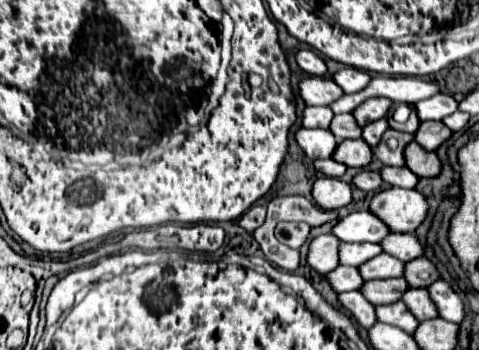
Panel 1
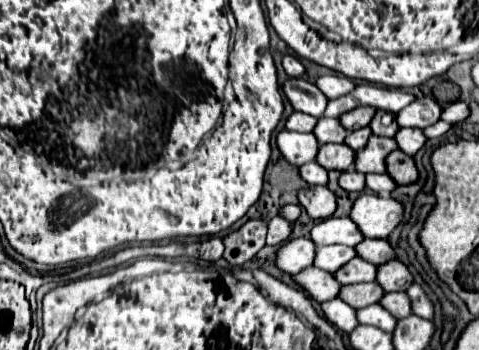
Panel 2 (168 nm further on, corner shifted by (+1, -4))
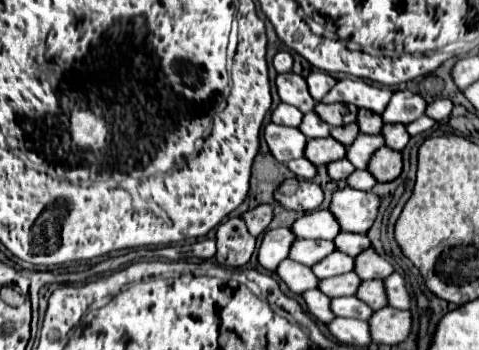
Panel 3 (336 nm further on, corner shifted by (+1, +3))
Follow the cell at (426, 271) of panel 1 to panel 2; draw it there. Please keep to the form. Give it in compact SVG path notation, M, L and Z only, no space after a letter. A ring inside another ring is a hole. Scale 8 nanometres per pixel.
M389 260L389 262L377 266L375 282L385 292L391 292L391 290L405 290L405 286L409 286L413 282L413 278L405 264L401 264L399 260Z

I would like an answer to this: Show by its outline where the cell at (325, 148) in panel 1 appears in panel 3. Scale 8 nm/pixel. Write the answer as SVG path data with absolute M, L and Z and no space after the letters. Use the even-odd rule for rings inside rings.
M269 123L265 127L265 141L271 149L271 155L281 163L287 163L291 159L299 159L305 155L307 137L295 127Z

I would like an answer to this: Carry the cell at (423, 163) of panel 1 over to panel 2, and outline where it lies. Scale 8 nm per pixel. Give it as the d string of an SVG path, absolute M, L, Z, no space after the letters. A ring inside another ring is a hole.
M393 150L391 156L385 158L385 164L387 164L387 174L395 180L395 184L403 186L403 184L413 184L419 176L417 168L415 168L415 162L411 156L399 152L399 150Z

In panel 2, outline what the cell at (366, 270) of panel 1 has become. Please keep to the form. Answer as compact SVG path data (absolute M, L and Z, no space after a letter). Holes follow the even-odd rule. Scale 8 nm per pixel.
M353 258L343 268L339 268L333 276L339 284L357 284L357 282L373 282L377 266L367 264L365 260Z

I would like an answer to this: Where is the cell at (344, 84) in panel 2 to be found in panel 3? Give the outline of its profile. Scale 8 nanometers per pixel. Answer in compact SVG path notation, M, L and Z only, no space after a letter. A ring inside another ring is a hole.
M313 71L309 77L307 77L307 85L309 85L309 91L311 91L311 97L315 101L321 101L323 95L327 95L331 91L331 87L335 87L335 79L323 71Z

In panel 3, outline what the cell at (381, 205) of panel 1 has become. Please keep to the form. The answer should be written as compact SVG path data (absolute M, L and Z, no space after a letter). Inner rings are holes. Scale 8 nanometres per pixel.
M339 189L333 193L329 211L335 215L343 231L349 233L367 233L377 219L381 197L373 191L359 189Z

